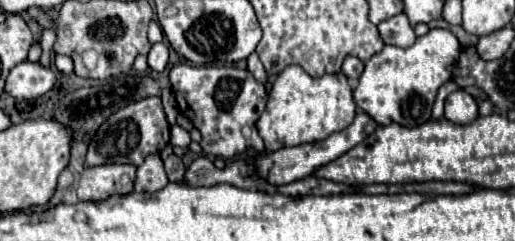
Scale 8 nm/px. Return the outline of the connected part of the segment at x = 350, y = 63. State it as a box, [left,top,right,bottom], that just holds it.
[342,56,364,88]

